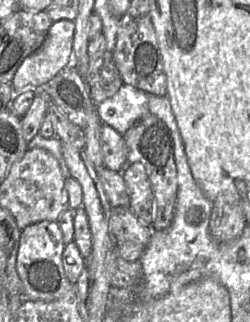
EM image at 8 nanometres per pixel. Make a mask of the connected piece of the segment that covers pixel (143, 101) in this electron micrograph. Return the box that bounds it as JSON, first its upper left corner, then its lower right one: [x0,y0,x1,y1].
[96,83,149,135]

